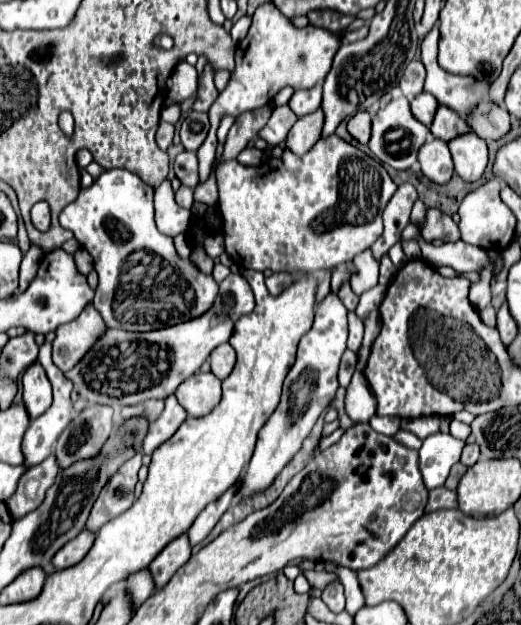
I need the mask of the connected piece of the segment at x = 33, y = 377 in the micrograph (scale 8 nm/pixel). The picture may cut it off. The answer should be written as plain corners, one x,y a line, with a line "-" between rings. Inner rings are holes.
34,361
22,375
22,389
24,389
24,405
28,409
30,419
38,417
48,409
52,403
52,389
46,377
44,367

